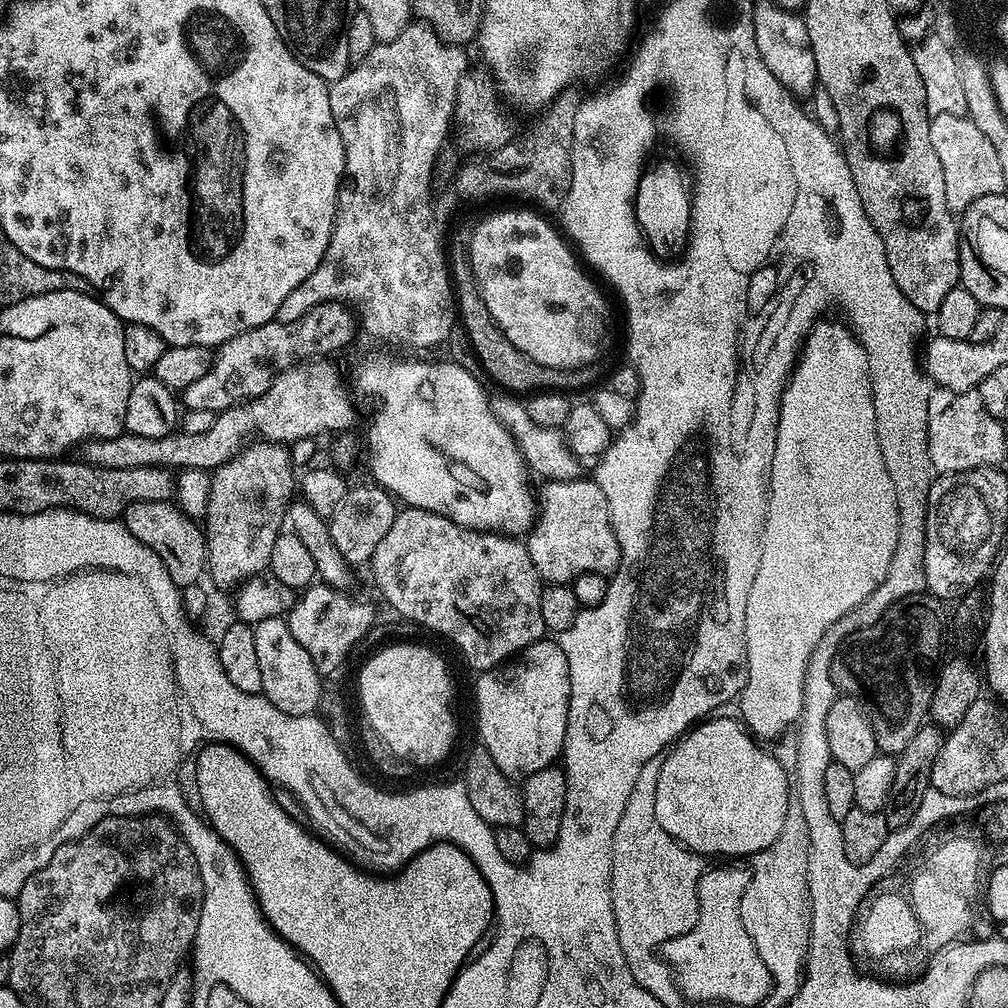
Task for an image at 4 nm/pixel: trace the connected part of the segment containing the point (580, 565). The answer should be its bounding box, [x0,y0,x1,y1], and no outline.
[526,479,620,585]

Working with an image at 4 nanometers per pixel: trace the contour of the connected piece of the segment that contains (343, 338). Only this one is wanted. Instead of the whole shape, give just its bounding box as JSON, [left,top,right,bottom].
[183,304,358,414]

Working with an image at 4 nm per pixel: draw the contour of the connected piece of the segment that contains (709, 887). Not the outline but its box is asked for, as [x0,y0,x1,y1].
[666,862,772,1005]

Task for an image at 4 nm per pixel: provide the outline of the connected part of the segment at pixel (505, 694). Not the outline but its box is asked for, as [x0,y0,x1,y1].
[476,638,570,778]

